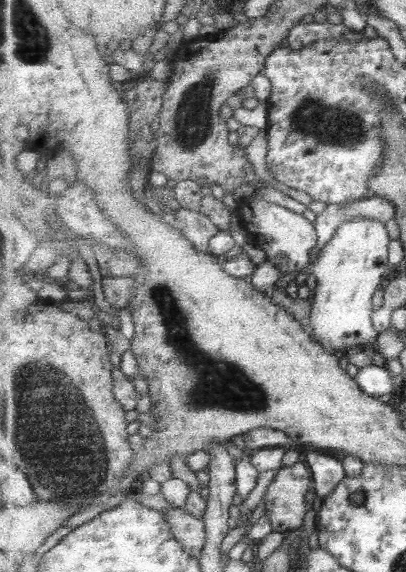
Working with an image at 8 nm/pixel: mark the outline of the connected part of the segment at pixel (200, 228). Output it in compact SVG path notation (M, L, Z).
M182 208L176 215L178 229L196 244L199 252L211 253L211 240L221 232L221 229L201 211Z

